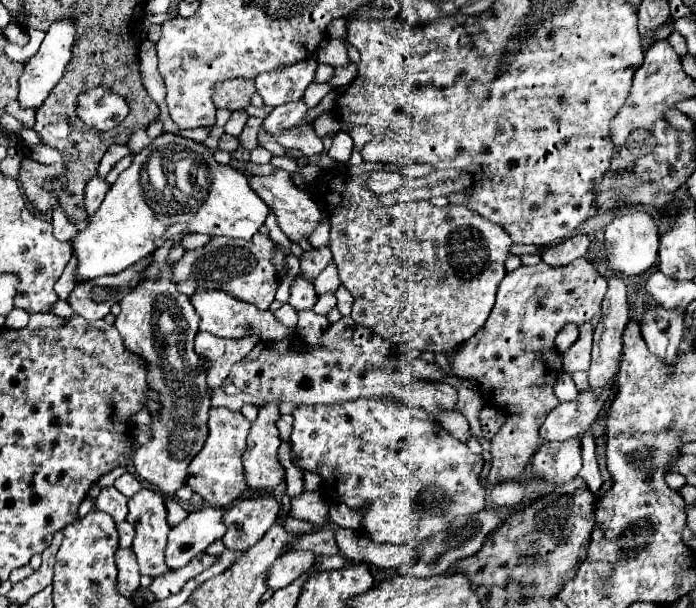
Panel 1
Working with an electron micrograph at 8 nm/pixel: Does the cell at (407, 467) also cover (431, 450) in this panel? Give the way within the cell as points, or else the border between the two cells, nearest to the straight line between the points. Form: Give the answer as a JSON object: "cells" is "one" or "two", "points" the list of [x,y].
{"cells":"one","points":[[418,457]]}

